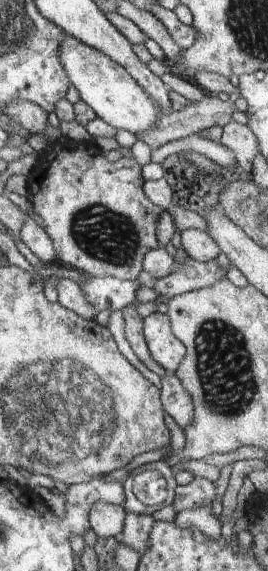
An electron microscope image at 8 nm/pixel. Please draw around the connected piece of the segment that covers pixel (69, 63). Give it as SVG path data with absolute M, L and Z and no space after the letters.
M65 34L61 42L61 62L69 73L73 85L78 89L80 100L93 107L97 116L104 119L115 129L124 129L139 135L150 130L158 130L158 117L164 120L165 111L162 110L141 83L109 55L94 47L88 46L73 36Z

